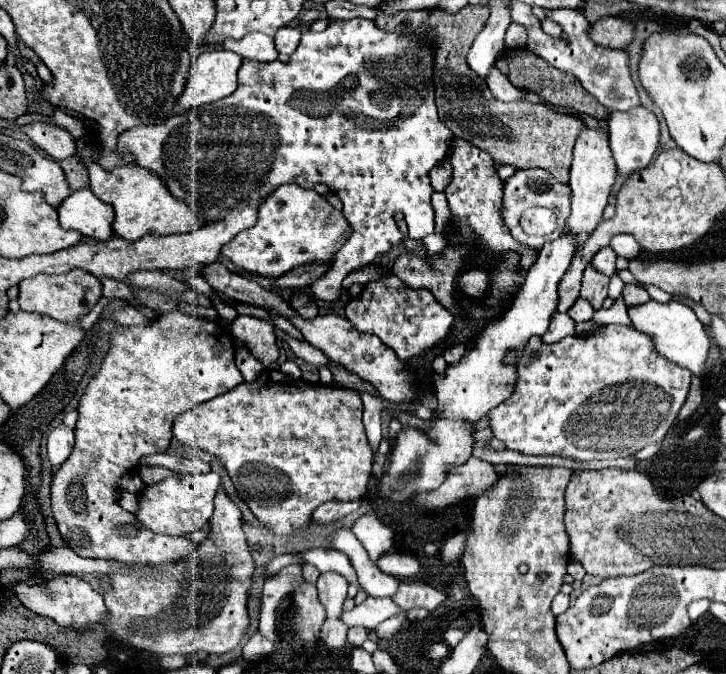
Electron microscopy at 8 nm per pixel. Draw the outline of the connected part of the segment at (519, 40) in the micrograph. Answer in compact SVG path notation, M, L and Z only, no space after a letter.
M513 22L513 24L507 28L507 34L505 34L505 46L507 46L507 48L521 48L521 46L525 46L525 42L527 42L525 26Z

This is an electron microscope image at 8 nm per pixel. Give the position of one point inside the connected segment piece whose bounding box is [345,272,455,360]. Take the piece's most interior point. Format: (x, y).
(410, 321)

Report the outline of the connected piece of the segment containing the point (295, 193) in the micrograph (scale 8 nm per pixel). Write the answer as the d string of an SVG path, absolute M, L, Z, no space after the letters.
M283 184L259 206L257 222L221 248L221 256L229 258L245 272L275 280L301 266L329 266L349 236L351 226L341 210L333 208L315 190L305 190L297 184Z

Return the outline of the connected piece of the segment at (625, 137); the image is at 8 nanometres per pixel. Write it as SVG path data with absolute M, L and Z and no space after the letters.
M637 106L627 112L613 112L607 124L609 124L609 148L617 164L617 174L627 180L633 172L643 170L651 164L659 144L659 122L649 108Z

